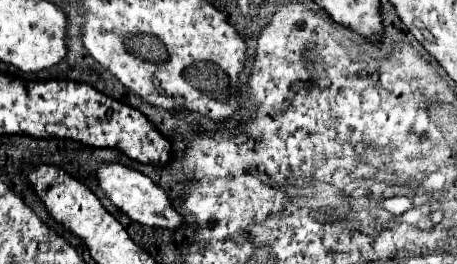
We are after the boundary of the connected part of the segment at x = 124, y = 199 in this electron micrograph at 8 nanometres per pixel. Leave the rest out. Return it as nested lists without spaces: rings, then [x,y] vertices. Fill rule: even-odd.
[[[100,164],[96,168],[96,176],[98,176],[98,184],[106,192],[106,196],[134,222],[140,222],[146,226],[170,228],[170,230],[178,230],[184,226],[184,218],[180,212],[174,210],[170,196],[164,192],[162,186],[152,182],[146,174],[132,170],[128,166],[122,166],[122,164]]]

